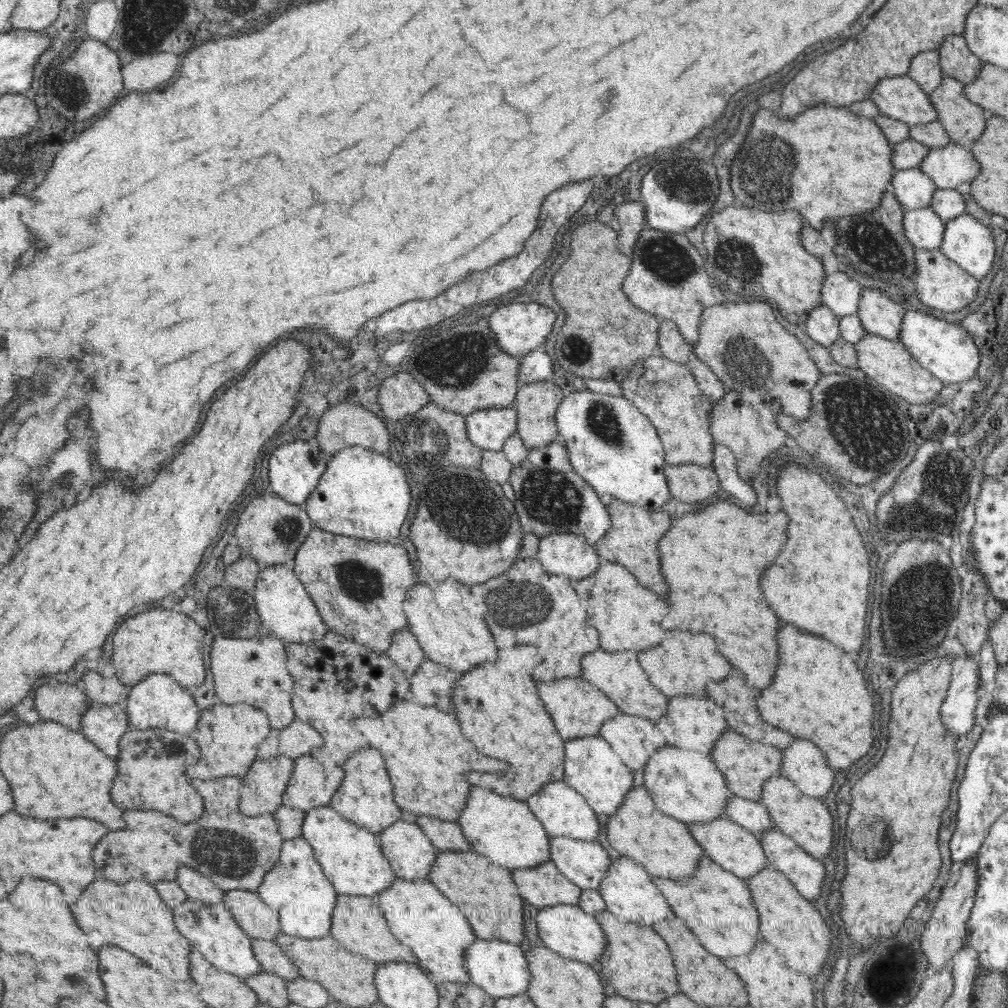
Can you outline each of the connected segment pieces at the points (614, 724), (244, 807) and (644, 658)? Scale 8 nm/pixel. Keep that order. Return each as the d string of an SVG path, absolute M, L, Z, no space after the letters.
M621 711L618 716L602 724L599 736L610 744L622 763L635 773L644 770L648 758L656 748L666 746L656 721Z
M256 759L242 778L239 809L243 815L258 816L274 812L283 805L282 794L288 782L280 780L266 759Z
M680 632L680 634L668 634L666 640L654 648L638 651L637 659L648 675L648 680L668 698L688 694L706 695L708 680L712 680L712 682L724 680L726 676L730 676L732 666L718 652L714 638L708 634L702 634L700 640L694 640L692 650L694 650L694 654L696 652L700 654L700 660L686 660L686 634Z

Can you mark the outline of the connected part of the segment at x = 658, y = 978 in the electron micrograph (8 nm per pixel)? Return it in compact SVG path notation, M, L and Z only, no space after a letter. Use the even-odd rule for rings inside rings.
M607 909L594 914L607 939L607 948L597 967L618 995L631 1001L660 1004L681 993L668 944L651 926L626 923Z

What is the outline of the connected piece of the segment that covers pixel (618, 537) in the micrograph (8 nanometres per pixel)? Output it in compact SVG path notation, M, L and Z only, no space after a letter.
M620 500L611 501L609 505L606 505L606 508L608 509L612 526L594 545L597 554L604 561L624 566L638 579L642 586L650 588L652 592L656 592L660 596L666 596L668 586L666 586L666 580L664 580L664 576L660 572L661 561L660 557L658 557L660 556L658 542L670 530L671 519L668 513L662 510L648 511L641 508L641 506L634 506Z

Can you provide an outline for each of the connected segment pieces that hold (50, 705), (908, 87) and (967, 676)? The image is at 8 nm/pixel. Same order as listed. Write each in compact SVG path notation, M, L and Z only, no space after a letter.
M46 682L35 691L35 709L40 720L54 721L73 731L80 731L80 720L88 708L90 698L76 685Z
M908 75L882 78L872 89L870 100L881 114L909 126L938 121L938 113L919 84Z
M965 659L964 666L952 676L946 690L946 698L939 709L939 724L946 725L954 735L966 735L975 725L975 711L978 706L978 659Z

